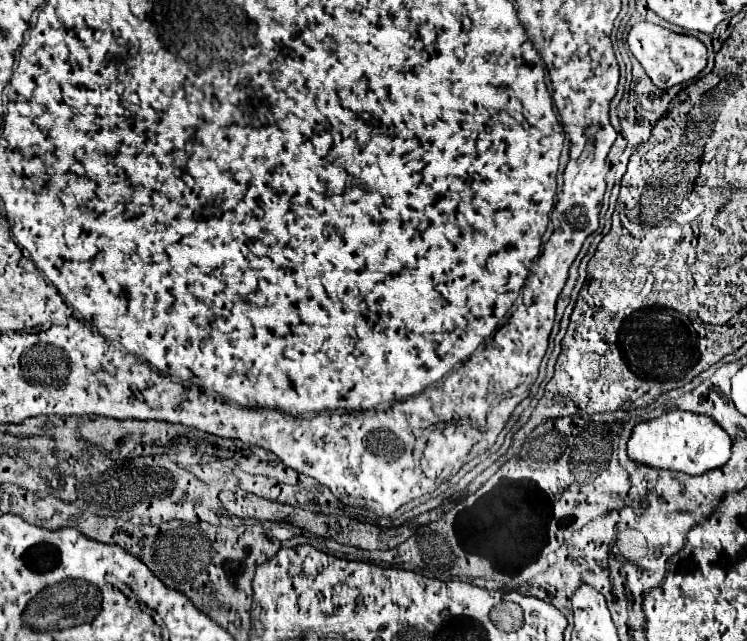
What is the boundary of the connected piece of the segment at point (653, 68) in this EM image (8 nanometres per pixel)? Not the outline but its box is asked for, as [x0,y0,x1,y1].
[628,22,706,90]

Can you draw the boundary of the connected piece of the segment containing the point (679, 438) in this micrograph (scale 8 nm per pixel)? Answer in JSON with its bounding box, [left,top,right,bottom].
[628,410,730,476]

